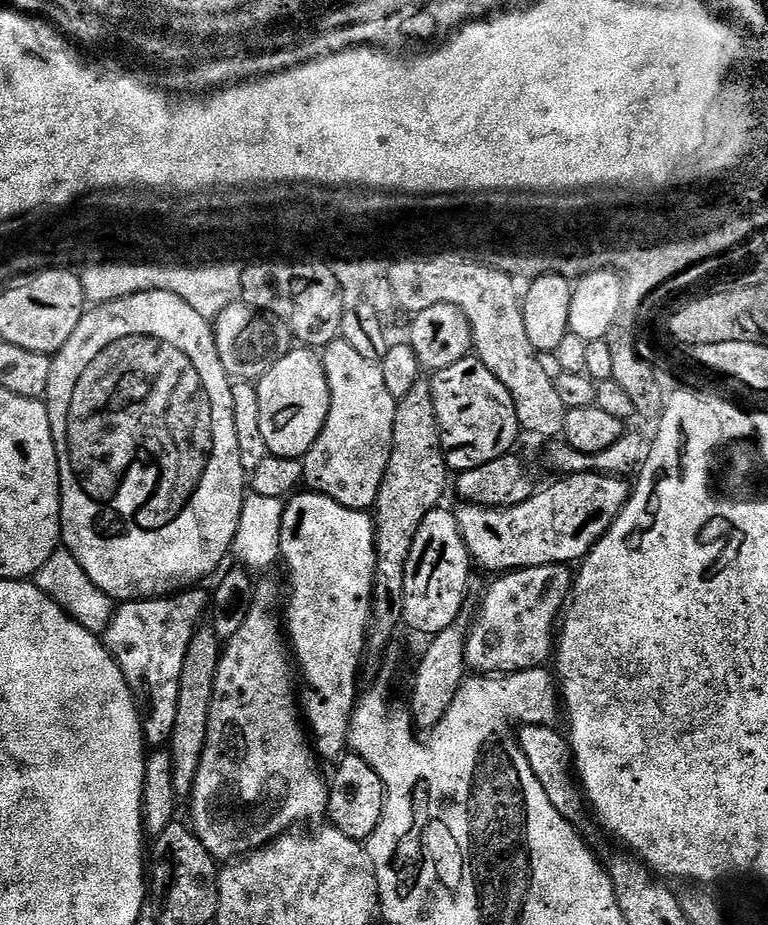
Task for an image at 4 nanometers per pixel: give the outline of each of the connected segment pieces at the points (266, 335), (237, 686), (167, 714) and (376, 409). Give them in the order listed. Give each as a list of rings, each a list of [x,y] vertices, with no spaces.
[[[243,302],[226,306],[214,317],[216,354],[224,372],[236,382],[256,382],[294,347],[294,337],[285,324]]]
[[[264,580],[260,585],[256,584],[251,593],[248,613],[242,626],[233,637],[223,641],[217,672],[214,674],[205,748],[190,795],[190,827],[202,846],[206,846],[206,850],[210,850],[217,861],[228,862],[246,856],[255,848],[262,848],[271,840],[283,836],[285,832],[307,825],[304,824],[307,820],[316,820],[327,813],[330,784],[326,776],[324,780],[316,765],[317,753],[302,723],[298,680],[296,684],[295,679],[294,660],[282,623],[282,592],[280,596],[280,588],[274,581]]]
[[[193,586],[183,592],[178,592],[170,596],[157,596],[155,600],[130,600],[121,603],[119,607],[113,611],[110,622],[106,626],[106,630],[102,634],[102,639],[104,641],[104,648],[108,651],[118,662],[118,666],[122,670],[122,674],[126,678],[126,686],[130,690],[130,694],[134,698],[136,703],[136,709],[140,715],[140,725],[144,731],[145,741],[152,746],[164,746],[169,743],[171,738],[171,731],[174,729],[174,720],[177,715],[177,705],[178,705],[178,688],[179,688],[179,678],[182,673],[182,662],[185,661],[187,647],[190,646],[192,637],[195,636],[197,629],[201,627],[202,621],[200,619],[205,619],[206,613],[210,608],[210,596],[206,591],[203,592],[203,587]]]
[[[332,340],[322,350],[324,373],[330,394],[330,410],[322,434],[302,458],[303,483],[313,492],[334,498],[347,508],[359,512],[375,509],[378,490],[390,462],[394,438],[394,414],[398,401],[386,390],[379,363],[362,358],[350,342]]]

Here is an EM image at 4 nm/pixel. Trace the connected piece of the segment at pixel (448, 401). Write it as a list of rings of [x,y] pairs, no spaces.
[[[465,358],[456,362],[452,366],[446,366],[445,369],[437,371],[430,380],[432,386],[432,398],[434,400],[434,410],[436,411],[436,421],[440,427],[440,445],[444,448],[444,461],[448,464],[449,469],[453,473],[459,474],[466,470],[474,470],[478,466],[486,466],[486,462],[494,462],[498,458],[509,455],[513,451],[512,448],[516,444],[516,439],[522,436],[522,429],[518,422],[518,414],[514,410],[514,402],[510,398],[510,390],[506,390],[506,386],[502,386],[502,382],[498,382],[498,378],[494,378],[494,374],[490,374],[490,370],[486,370],[486,366],[478,358]]]

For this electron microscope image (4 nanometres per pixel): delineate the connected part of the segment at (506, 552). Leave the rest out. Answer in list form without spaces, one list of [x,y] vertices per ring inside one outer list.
[[[573,472],[543,488],[518,506],[483,508],[461,503],[455,509],[468,555],[479,567],[481,564],[491,574],[503,574],[518,568],[579,562],[603,538],[630,495],[627,479],[601,472]]]

